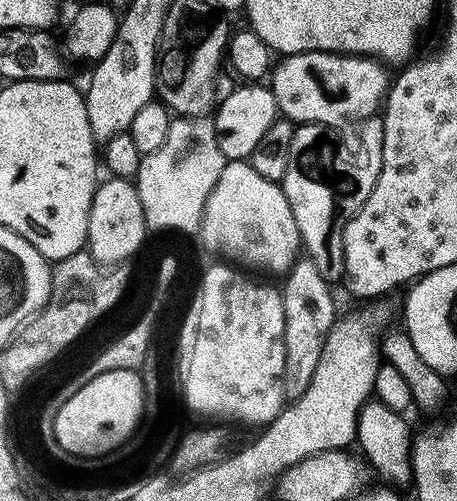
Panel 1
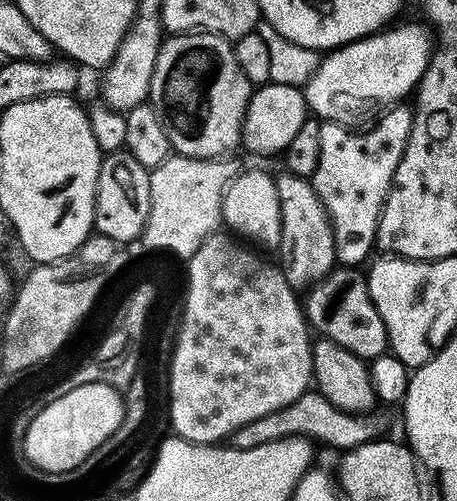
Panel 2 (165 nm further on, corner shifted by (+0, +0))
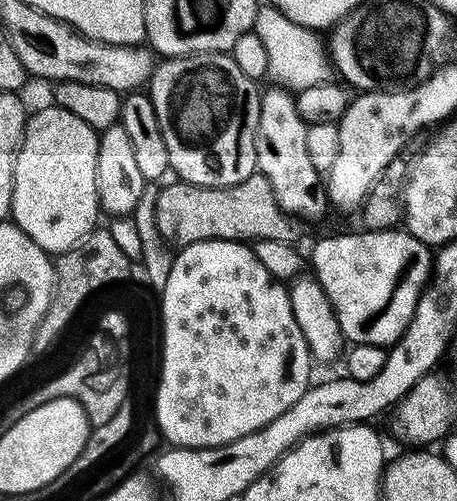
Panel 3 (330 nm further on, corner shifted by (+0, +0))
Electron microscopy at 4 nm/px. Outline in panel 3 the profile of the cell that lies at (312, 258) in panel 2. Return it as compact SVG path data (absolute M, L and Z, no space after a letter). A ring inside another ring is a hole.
M272 86L265 96L259 97L260 113L257 114L256 129L256 167L270 182L274 198L282 211L295 216L301 222L320 220L324 211L329 211L328 193L322 173L314 170L310 153L306 147L308 125L298 114L296 98L291 91Z

